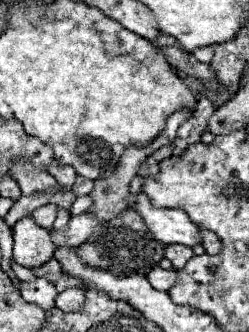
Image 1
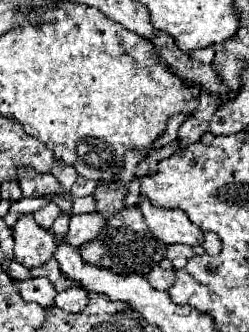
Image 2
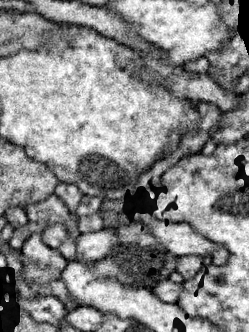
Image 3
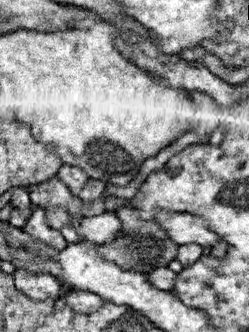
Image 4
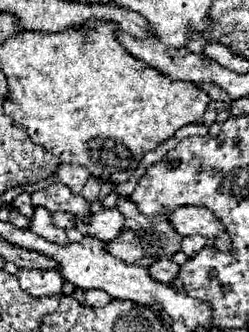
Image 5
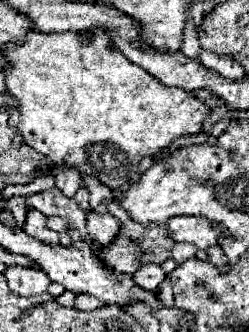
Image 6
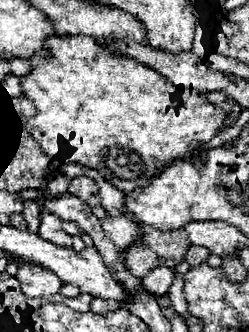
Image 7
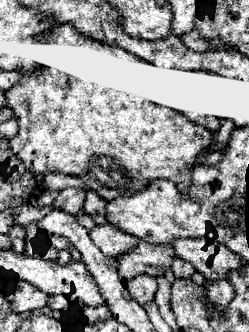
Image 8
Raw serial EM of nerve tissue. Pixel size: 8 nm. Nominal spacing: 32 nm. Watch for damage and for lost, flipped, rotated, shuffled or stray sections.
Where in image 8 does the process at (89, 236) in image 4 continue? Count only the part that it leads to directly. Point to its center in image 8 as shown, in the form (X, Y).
(112, 241)

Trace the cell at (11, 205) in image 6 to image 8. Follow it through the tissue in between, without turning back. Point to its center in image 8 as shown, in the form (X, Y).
(18, 234)

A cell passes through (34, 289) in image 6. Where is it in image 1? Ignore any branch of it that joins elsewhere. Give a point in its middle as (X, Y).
(42, 294)

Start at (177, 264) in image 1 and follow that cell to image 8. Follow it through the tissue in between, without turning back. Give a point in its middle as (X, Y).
(183, 270)

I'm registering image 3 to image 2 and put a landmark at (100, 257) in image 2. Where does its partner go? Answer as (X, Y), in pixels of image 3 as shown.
(108, 274)

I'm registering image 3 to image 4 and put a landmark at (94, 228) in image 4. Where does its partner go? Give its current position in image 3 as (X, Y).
(94, 245)

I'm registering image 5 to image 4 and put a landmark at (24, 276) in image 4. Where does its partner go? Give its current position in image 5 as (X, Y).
(28, 275)

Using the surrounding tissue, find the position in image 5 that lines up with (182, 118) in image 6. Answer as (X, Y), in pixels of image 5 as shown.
(185, 110)

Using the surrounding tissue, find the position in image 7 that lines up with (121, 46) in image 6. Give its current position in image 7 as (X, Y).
(134, 49)

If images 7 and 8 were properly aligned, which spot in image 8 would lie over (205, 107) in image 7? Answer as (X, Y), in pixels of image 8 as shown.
(185, 124)

